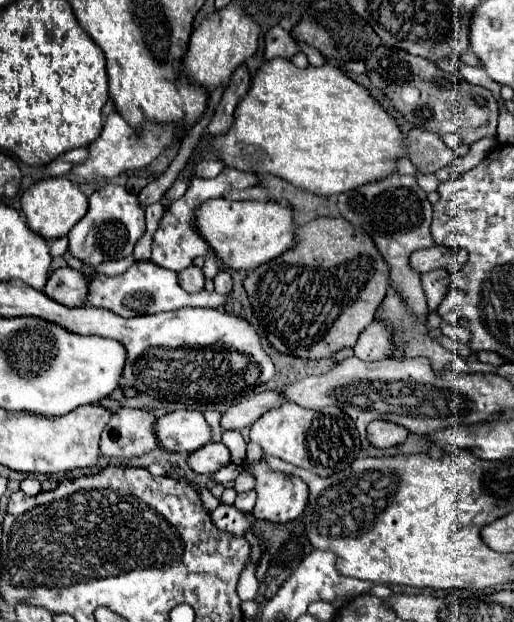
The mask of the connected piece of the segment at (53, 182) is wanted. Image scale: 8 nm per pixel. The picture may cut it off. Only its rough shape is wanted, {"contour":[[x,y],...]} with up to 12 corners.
{"contour":[[65,176],[21,196],[27,226],[45,240],[67,236],[87,198]]}

